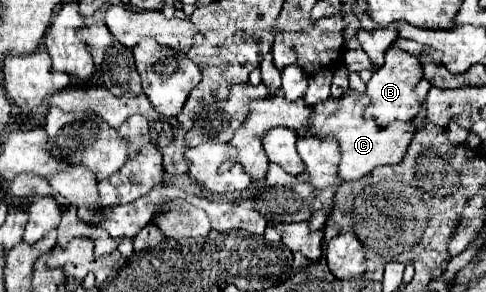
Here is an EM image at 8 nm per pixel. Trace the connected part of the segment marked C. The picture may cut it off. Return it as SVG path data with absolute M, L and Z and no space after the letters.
M347 92L341 98L327 98L325 102L319 102L317 106L313 106L313 114L307 122L305 134L297 134L299 138L327 138L333 136L339 144L339 152L341 152L341 162L339 162L339 178L349 182L349 180L359 180L361 176L369 174L375 166L381 164L397 164L401 162L415 124L403 124L403 122L393 122L387 128L379 128L375 122L365 122L363 120L363 110L369 104L367 94L357 94L357 92Z

